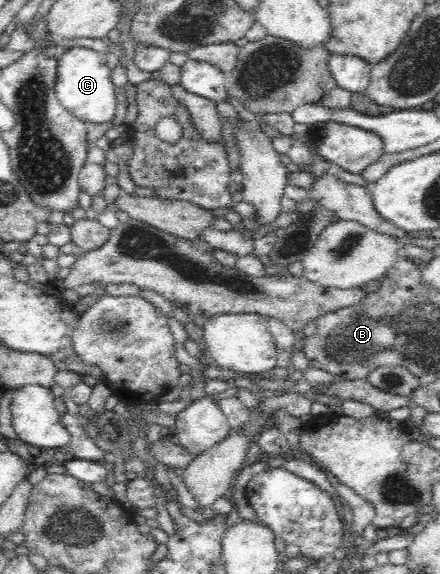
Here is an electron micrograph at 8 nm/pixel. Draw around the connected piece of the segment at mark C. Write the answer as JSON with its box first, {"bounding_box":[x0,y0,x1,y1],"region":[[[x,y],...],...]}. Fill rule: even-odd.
{"bounding_box":[56,47,117,124],"region":[[[71,47],[59,59],[57,68],[56,95],[61,104],[79,120],[103,124],[115,118],[117,92],[113,84],[111,69],[106,63],[106,54],[85,47]]]}

